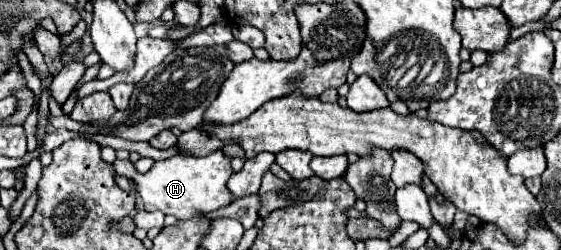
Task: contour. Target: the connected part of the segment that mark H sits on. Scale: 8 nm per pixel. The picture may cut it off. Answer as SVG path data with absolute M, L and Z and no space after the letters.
M221 150L209 154L209 156L173 156L169 160L155 162L149 172L139 174L135 172L133 164L129 160L115 160L113 168L117 174L127 176L135 182L135 190L143 200L145 210L161 210L165 214L175 216L177 220L191 220L197 214L213 212L221 206L227 206L231 202L227 180L233 174L231 170L231 158L227 158Z

